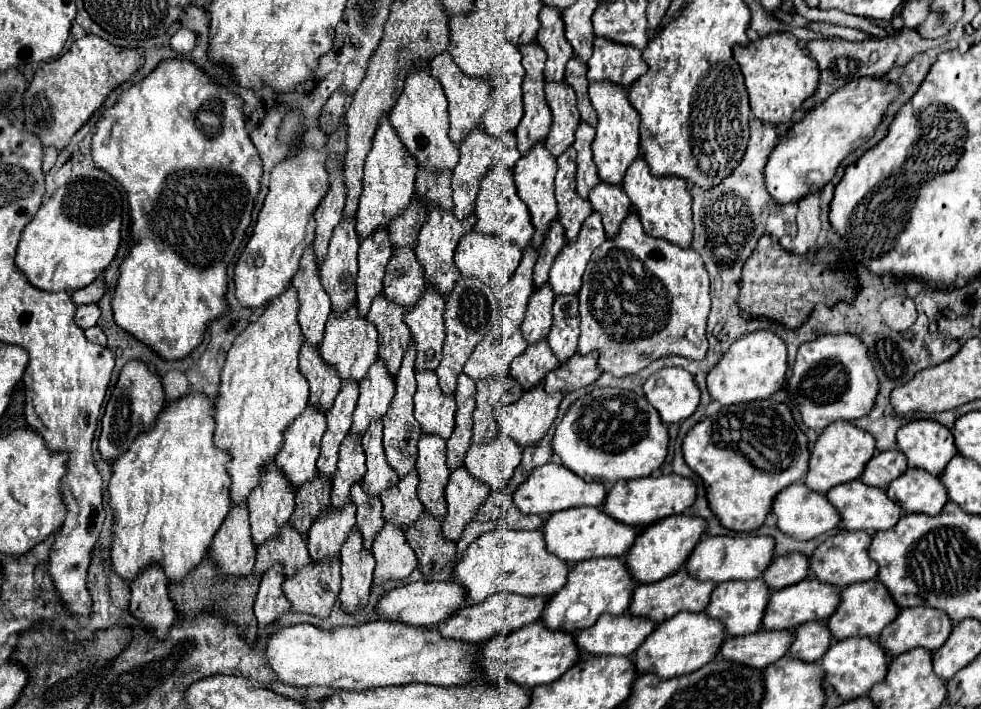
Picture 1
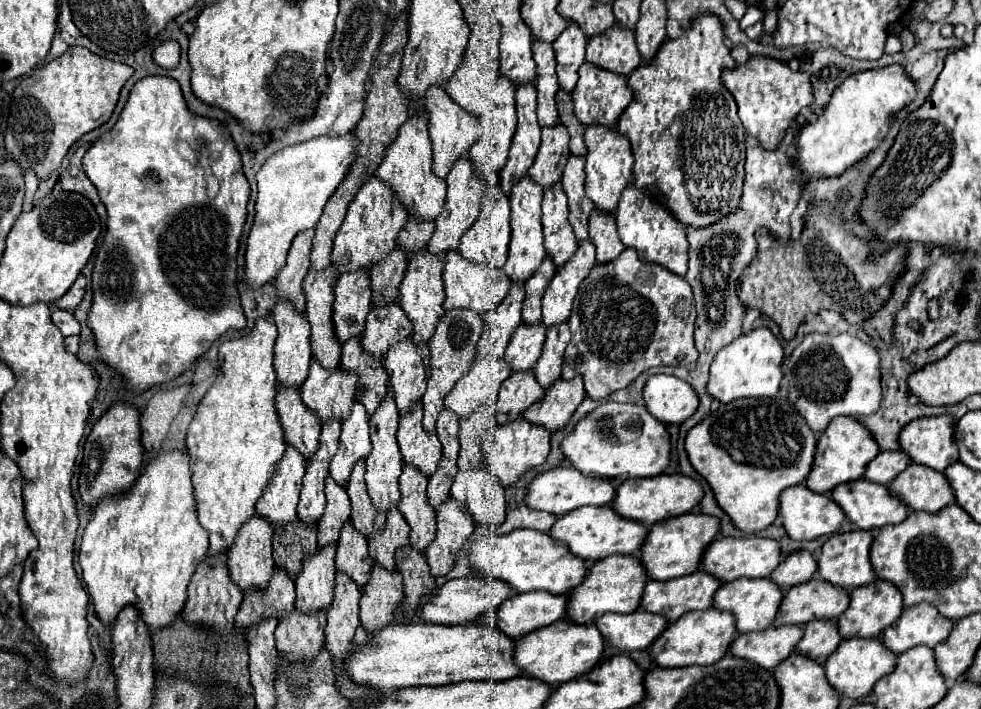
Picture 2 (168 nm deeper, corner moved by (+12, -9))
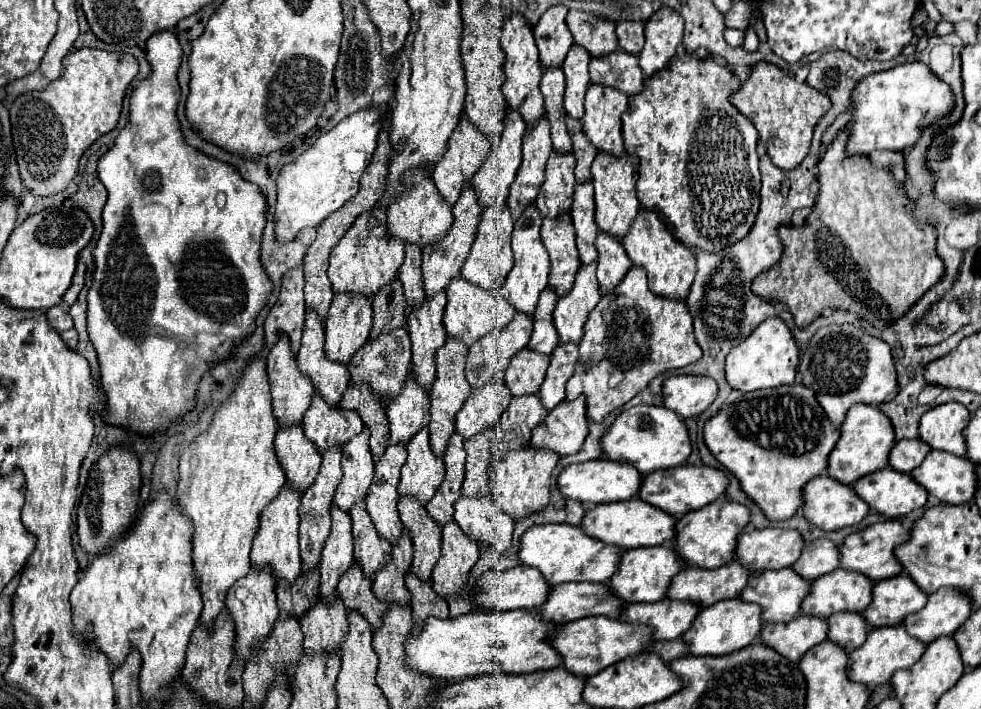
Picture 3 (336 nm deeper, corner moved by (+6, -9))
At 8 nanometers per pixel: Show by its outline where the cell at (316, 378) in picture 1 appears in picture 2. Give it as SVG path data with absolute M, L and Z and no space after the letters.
M278 392L276 410L286 444L294 446L306 460L316 454L320 424L300 400L300 392Z

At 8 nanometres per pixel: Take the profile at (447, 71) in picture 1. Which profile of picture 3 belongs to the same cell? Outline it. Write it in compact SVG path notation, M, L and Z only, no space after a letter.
M462 114L460 120L458 120L458 126L454 128L454 132L452 132L452 136L450 136L450 140L448 140L446 152L442 154L442 158L440 158L440 160L434 164L434 168L432 168L432 180L434 180L436 188L438 188L438 192L440 192L442 196L446 196L446 200L448 200L450 204L454 204L454 202L458 200L462 188L464 188L466 184L470 184L474 172L480 168L480 164L482 164L482 160L486 158L488 150L490 150L490 140L488 140L488 136L482 134L476 126L472 126L472 124L468 122L468 118Z

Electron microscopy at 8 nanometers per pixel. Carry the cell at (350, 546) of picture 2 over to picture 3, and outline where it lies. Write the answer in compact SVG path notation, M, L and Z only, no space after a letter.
M354 562L348 572L340 576L338 592L348 610L358 610L372 624L372 628L380 626L380 618L386 612L386 602L378 600L372 592L372 580L364 574L362 566Z

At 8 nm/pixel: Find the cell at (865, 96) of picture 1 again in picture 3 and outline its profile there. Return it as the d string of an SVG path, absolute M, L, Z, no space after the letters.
M904 62L892 70L882 70L862 78L852 96L850 122L846 124L848 154L868 154L872 150L906 150L914 146L920 136L922 126L934 122L940 116L946 116L954 106L952 90L938 80L932 70L922 62Z

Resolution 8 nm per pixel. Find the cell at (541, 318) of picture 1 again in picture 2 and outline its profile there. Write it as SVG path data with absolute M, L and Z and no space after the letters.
M522 324L520 330L514 332L504 354L504 360L512 372L528 372L536 366L544 348L544 336L546 336L544 324L538 326Z

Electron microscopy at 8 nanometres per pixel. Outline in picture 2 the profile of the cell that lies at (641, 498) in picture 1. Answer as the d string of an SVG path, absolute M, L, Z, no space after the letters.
M660 474L660 476L652 476L652 478L632 478L632 480L622 482L616 490L612 508L626 518L632 518L646 526L652 526L660 520L668 520L668 518L690 512L692 508L696 508L700 504L702 498L704 498L704 488L700 486L700 482L692 480L690 476Z

